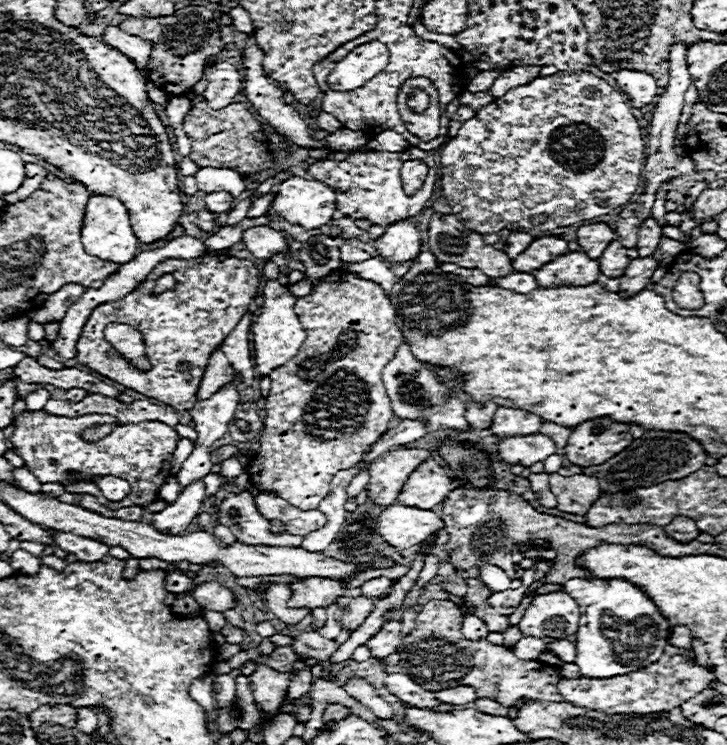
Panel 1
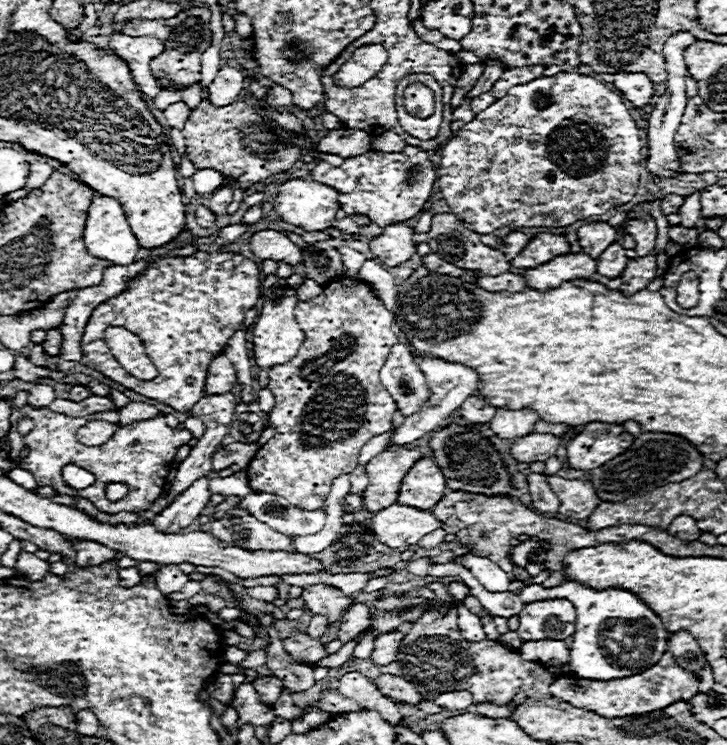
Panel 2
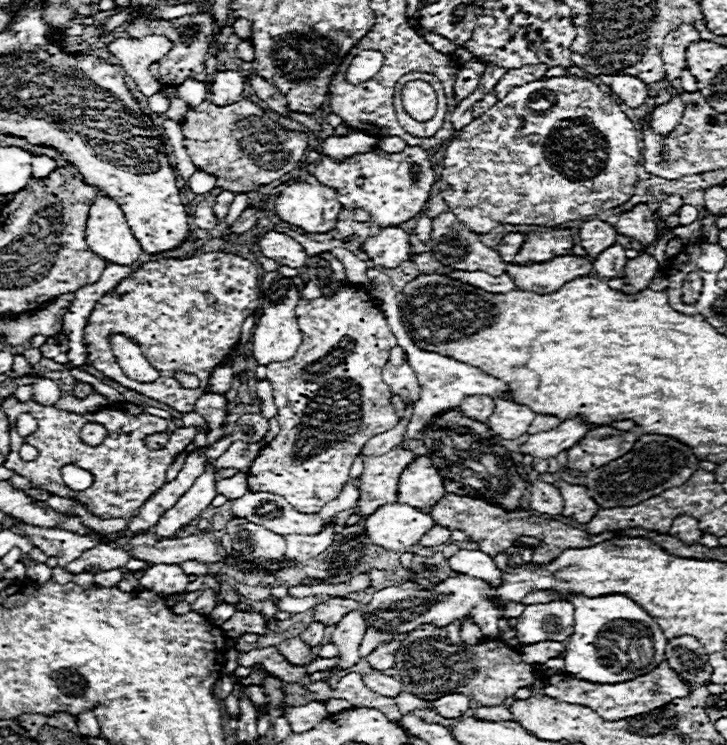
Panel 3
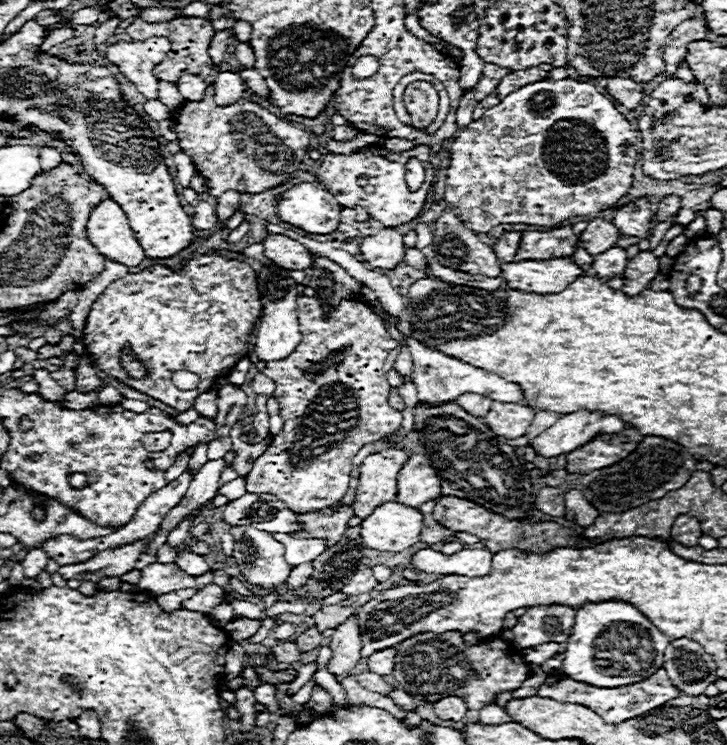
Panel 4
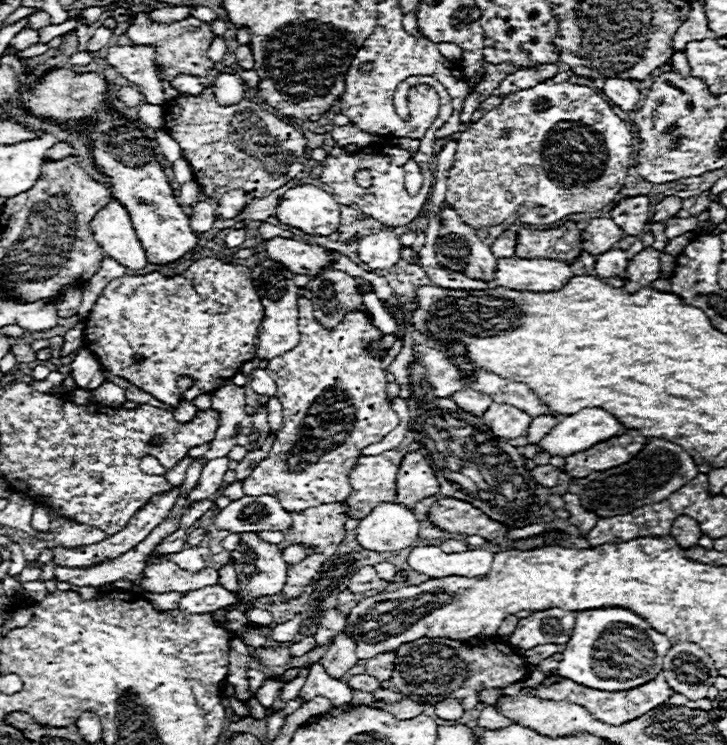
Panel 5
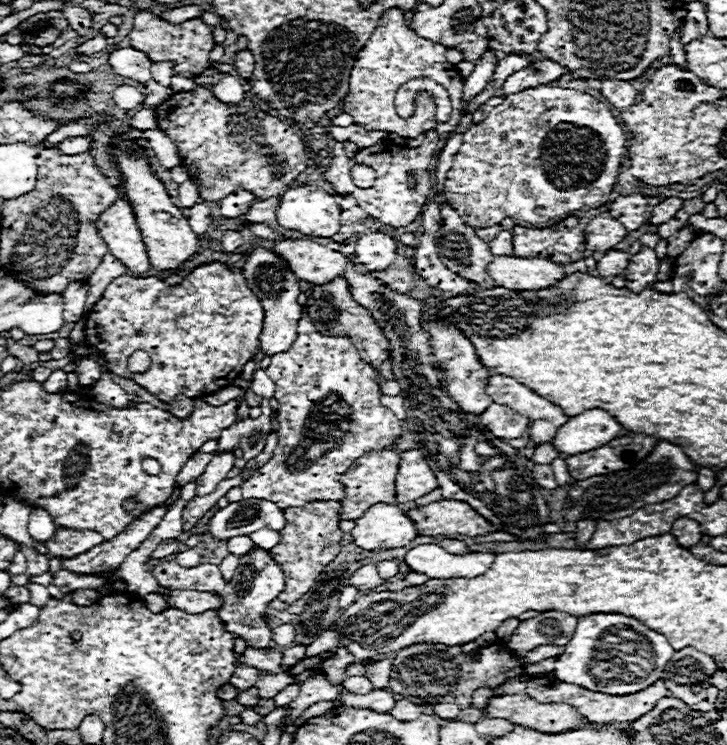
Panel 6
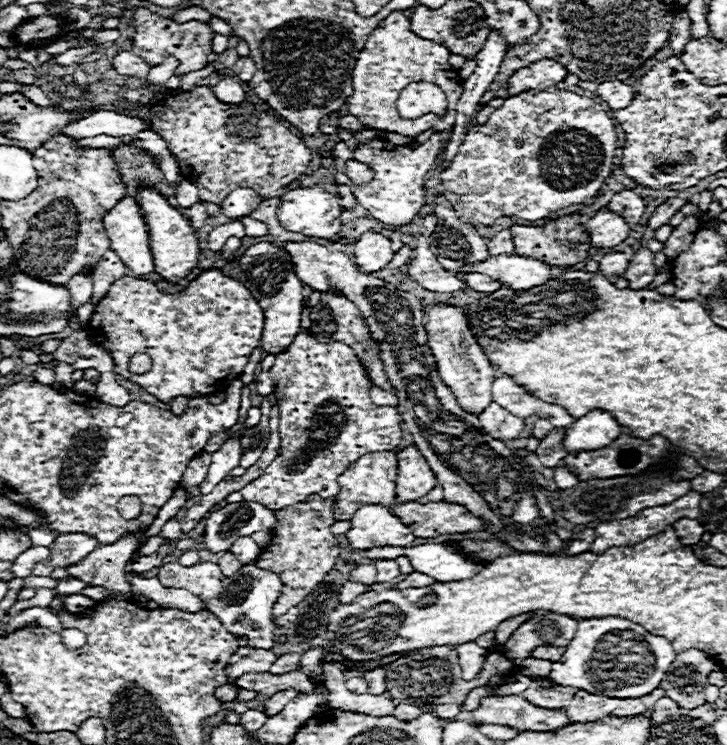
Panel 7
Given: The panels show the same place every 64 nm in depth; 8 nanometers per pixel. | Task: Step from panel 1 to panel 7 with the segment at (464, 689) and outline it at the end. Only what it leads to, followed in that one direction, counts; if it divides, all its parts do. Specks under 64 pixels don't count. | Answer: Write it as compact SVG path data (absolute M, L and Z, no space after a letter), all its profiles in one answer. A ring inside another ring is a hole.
M438 704L438 706L434 706L434 712L436 712L436 716L450 720L460 712L460 706L458 704Z

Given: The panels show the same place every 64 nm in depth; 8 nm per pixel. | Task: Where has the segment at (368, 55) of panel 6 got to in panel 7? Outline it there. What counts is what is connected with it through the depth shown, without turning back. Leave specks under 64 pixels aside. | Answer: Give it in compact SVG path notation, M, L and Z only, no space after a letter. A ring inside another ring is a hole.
M392 12L380 22L380 28L368 36L366 46L360 50L360 56L356 60L356 68L352 72L352 84L354 84L354 94L348 98L348 112L356 116L364 126L372 130L384 130L384 132L398 132L402 136L416 138L424 130L436 128L438 132L448 130L454 126L454 116L456 116L456 102L462 96L462 84L458 78L458 72L450 66L448 62L450 52L446 46L436 44L432 40L422 40L410 30L410 18L406 18L402 12ZM410 82L432 82L440 86L446 94L448 108L444 116L438 114L428 114L426 118L418 120L404 120L400 118L396 110L396 100L400 92L410 84Z

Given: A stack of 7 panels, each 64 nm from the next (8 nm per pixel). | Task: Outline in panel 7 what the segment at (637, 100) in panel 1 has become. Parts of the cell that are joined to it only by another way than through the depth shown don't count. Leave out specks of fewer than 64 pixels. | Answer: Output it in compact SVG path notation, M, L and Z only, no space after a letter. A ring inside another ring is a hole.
M608 80L596 88L596 96L600 96L612 110L622 110L632 102L634 90L620 80Z

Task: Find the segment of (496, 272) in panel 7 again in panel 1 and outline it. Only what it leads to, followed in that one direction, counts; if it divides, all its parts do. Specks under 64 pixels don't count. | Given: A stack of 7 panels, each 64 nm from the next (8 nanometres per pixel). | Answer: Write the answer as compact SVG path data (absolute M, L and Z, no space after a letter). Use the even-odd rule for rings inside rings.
M568 252L534 270L540 288L556 288L560 284L590 284L600 274L598 262L584 252Z

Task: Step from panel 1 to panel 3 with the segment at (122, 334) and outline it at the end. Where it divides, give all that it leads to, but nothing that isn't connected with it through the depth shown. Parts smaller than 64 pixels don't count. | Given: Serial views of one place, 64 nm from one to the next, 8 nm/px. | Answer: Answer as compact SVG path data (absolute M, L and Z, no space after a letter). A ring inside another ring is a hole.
M122 334L112 336L110 342L112 342L114 356L128 378L138 382L153 382L159 377L159 372L142 356L138 344L134 344L132 340L128 340Z

